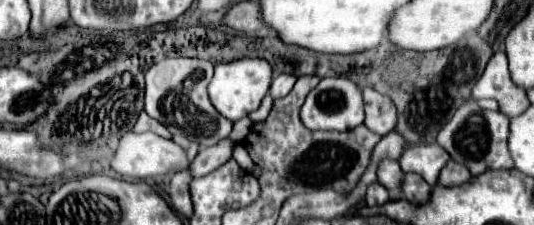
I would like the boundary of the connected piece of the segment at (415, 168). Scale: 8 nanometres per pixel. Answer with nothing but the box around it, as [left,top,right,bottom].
[398,144,450,186]

